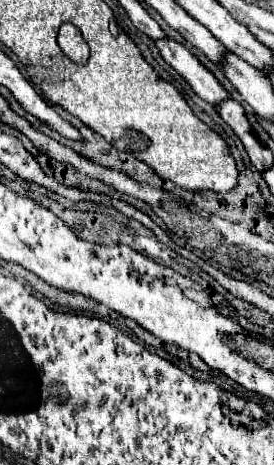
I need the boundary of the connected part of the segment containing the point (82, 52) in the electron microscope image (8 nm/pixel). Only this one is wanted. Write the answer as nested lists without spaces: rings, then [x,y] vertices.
[[[63,23],[63,25],[59,27],[57,43],[59,43],[61,51],[63,51],[73,63],[85,65],[85,61],[87,61],[87,57],[89,57],[89,47],[87,47],[87,43],[85,43],[81,31],[75,29],[75,25]]]

